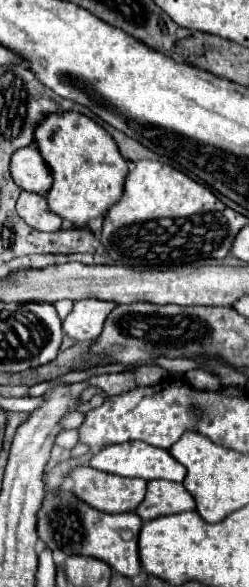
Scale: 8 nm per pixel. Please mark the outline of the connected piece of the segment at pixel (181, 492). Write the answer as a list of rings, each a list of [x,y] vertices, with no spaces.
[[[151,480],[147,484],[147,496],[135,512],[141,516],[143,522],[147,522],[159,516],[187,510],[195,510],[195,500],[181,484],[169,480]]]

